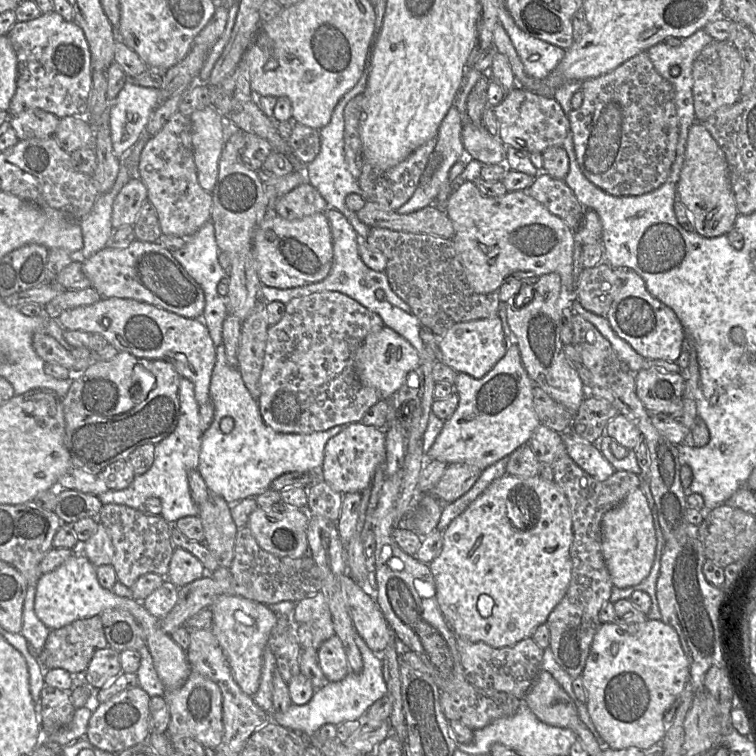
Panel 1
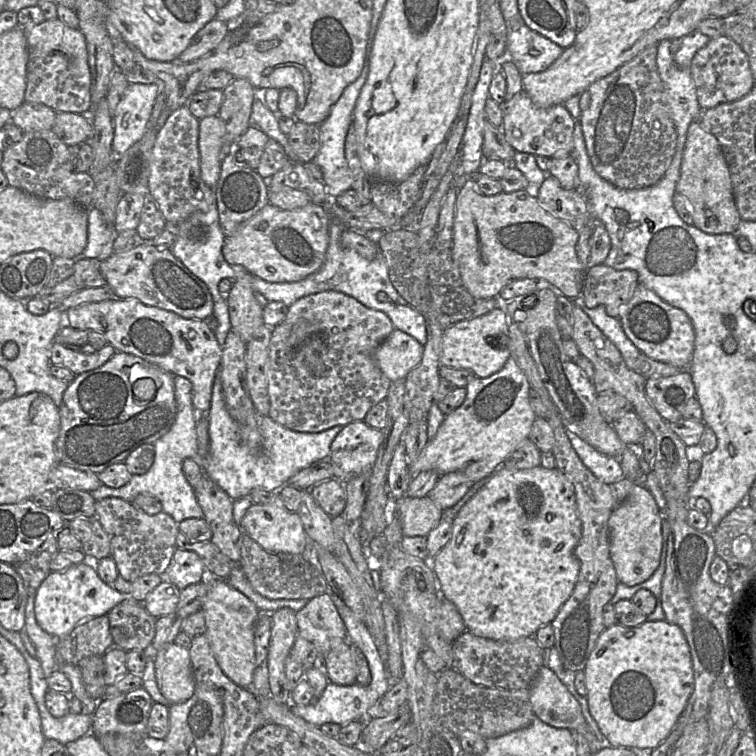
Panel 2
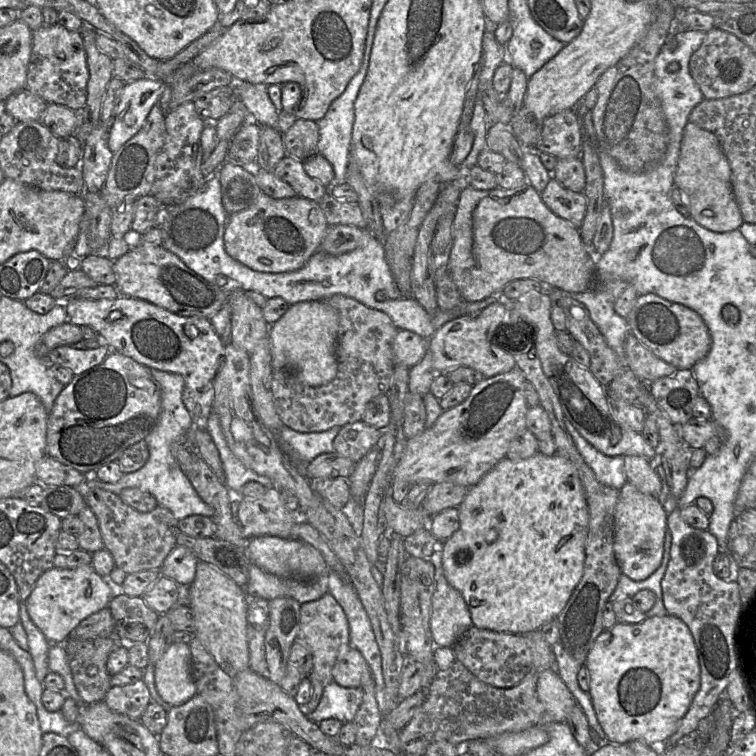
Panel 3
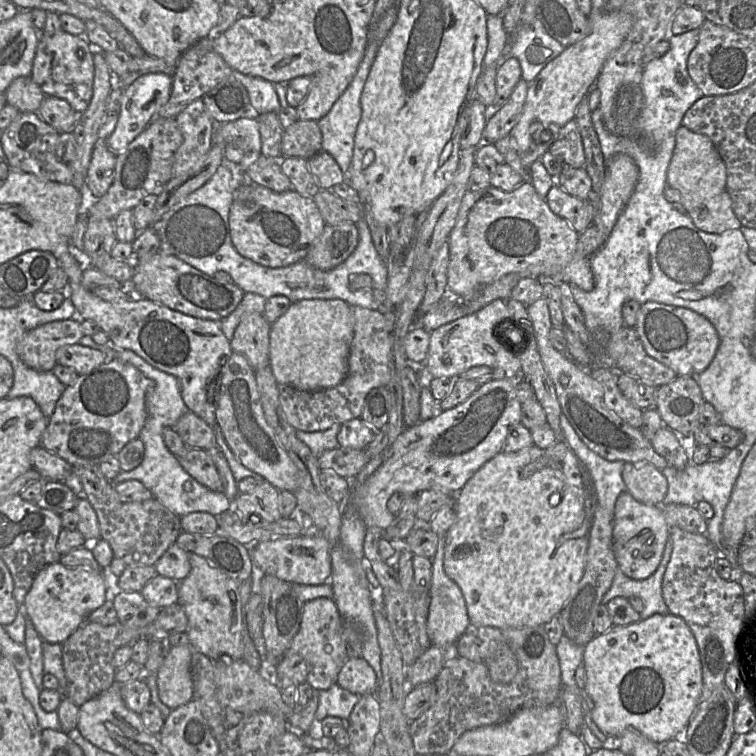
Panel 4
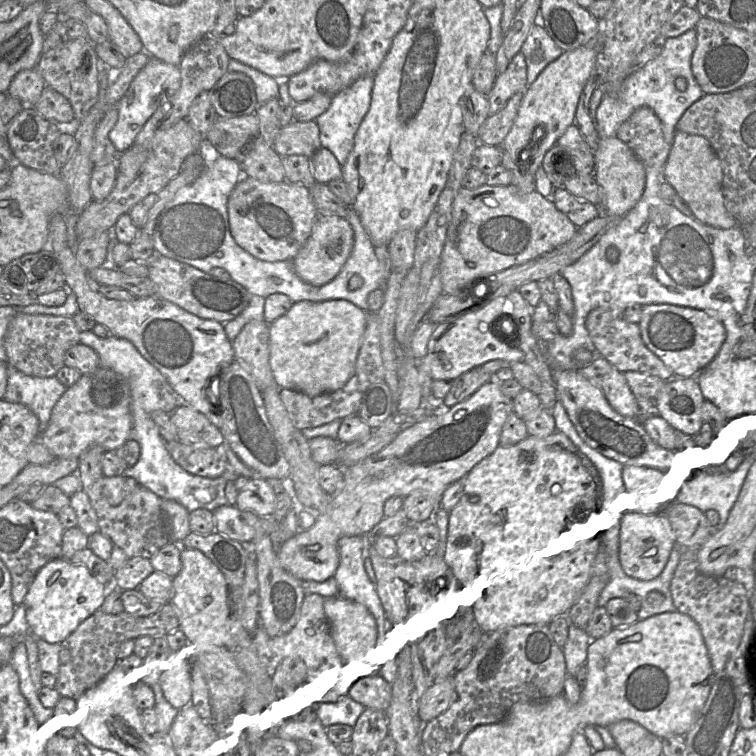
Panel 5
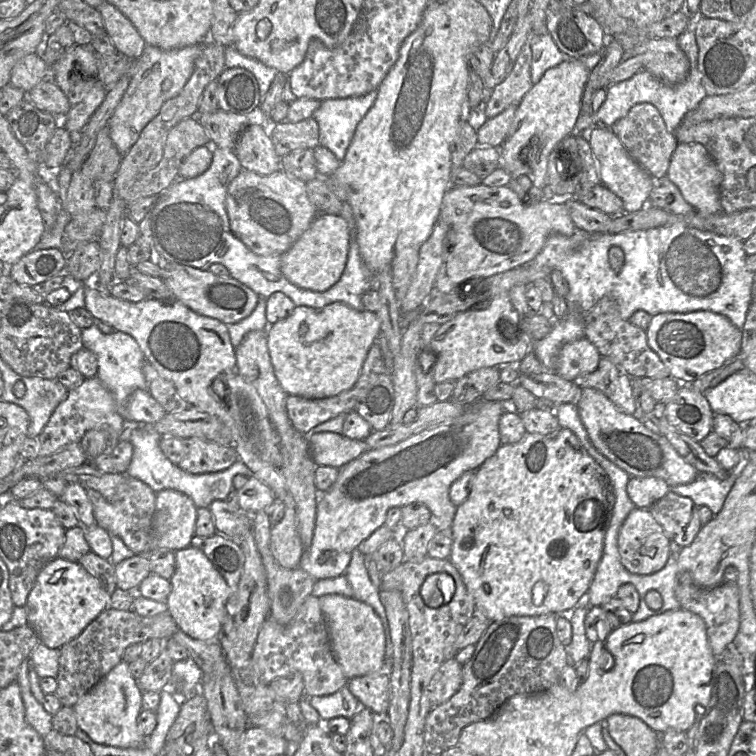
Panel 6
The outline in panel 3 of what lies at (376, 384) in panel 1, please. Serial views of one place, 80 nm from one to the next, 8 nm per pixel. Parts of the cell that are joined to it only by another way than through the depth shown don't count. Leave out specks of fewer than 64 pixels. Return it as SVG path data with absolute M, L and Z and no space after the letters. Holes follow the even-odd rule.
M399 330L392 343L394 363L412 368L418 364L428 350L428 340L420 335Z

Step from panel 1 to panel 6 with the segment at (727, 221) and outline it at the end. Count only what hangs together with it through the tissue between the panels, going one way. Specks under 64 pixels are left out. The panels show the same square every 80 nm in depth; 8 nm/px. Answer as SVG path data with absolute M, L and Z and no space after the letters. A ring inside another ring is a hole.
M678 143L672 154L666 176L679 188L684 199L702 214L722 212L720 185L722 173L715 161L701 143Z

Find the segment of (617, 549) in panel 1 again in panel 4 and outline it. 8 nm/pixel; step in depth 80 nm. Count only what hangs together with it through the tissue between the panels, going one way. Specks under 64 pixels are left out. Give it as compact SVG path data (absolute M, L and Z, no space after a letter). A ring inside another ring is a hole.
M628 491L622 492L613 513L613 548L618 568L633 580L644 580L651 576L661 562L669 528L662 506L642 504Z

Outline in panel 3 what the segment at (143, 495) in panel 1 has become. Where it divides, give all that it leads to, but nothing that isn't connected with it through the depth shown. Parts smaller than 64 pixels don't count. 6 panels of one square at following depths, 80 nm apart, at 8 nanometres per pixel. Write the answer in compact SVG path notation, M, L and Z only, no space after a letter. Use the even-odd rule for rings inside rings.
M151 368L151 373L160 385L161 413L156 426L144 439L149 449L149 458L146 464L135 472L123 474L117 483L105 483L96 479L95 476L90 476L73 488L84 498L95 488L110 491L116 495L119 495L125 488L138 488L155 497L158 505L170 510L178 521L191 515L203 515L212 518L214 514L213 508L200 498L171 452L172 443L184 441L195 422L194 417L185 407L182 400L185 380L179 374L154 368Z

